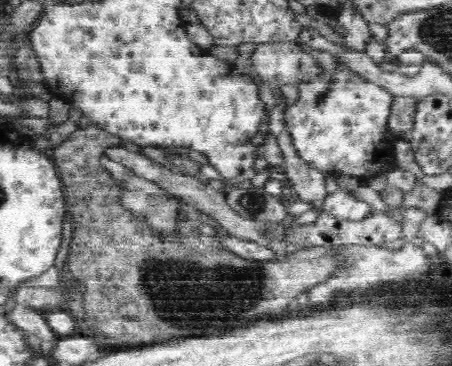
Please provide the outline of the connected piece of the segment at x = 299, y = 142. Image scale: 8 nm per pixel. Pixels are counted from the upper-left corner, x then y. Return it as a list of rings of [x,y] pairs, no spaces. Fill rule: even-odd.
[[[340,64],[334,70],[322,70],[322,74],[312,78],[308,84],[300,84],[298,102],[284,110],[284,123],[290,132],[292,146],[302,160],[324,174],[336,177],[348,175],[365,180],[377,176],[383,172],[384,166],[390,166],[394,162],[394,140],[384,138],[388,132],[386,122],[392,110],[390,106],[394,104],[395,97],[387,88],[365,79],[358,71],[353,71],[348,66]]]

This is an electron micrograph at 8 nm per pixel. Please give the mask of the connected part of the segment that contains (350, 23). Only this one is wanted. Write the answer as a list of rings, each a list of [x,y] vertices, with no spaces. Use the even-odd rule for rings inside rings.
[[[352,4],[342,5],[336,18],[340,26],[344,28],[344,46],[342,49],[348,50],[350,48],[352,53],[364,52],[366,44],[374,39],[373,35],[370,34],[369,24],[366,24]]]

